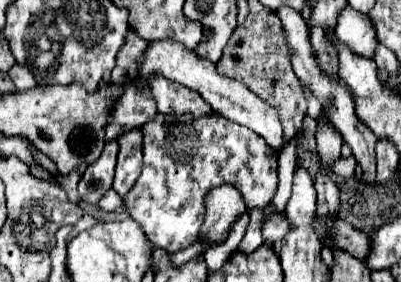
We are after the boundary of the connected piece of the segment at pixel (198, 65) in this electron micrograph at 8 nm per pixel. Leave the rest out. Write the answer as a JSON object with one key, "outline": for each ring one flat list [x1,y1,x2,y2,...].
{"outline":[[148,41,146,53,144,53,142,61,138,63,138,73,140,73,140,77,162,75,170,81,178,81,178,83,198,91,218,115,222,115,222,117,258,133,272,149,282,151,282,147,286,145,278,113,276,113,274,107,270,107,270,103,262,101,258,95,254,95,240,81,234,81,234,79,228,79,228,77,220,75,216,71,214,63,210,63,206,59,198,59,198,55,194,51,186,49,186,45,178,45,178,41]]}

